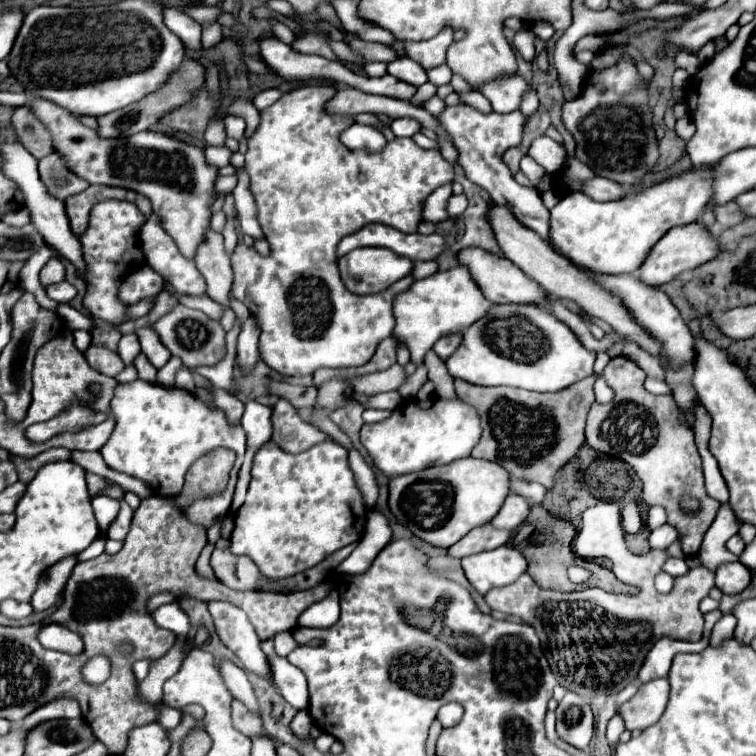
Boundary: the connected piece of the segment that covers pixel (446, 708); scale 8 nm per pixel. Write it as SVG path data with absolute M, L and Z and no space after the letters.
M447 703L439 709L437 719L443 723L443 727L451 727L451 725L459 723L461 715L463 715L463 707L459 703Z

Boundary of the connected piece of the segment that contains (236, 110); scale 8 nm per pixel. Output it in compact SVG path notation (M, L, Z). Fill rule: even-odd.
M235 97L235 99L231 101L231 105L225 109L225 113L229 113L229 115L239 115L239 117L243 117L243 119L247 121L247 131L245 131L247 137L249 137L249 135L255 131L255 127L259 125L259 111L257 111L255 105L253 105L249 99L245 99L245 97Z

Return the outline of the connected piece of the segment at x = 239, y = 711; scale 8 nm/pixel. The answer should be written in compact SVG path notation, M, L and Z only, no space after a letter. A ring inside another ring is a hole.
M233 699L231 703L233 707L233 723L239 731L243 731L247 737L253 737L253 735L259 735L263 733L263 723L261 723L261 717L253 711L249 711L241 701Z

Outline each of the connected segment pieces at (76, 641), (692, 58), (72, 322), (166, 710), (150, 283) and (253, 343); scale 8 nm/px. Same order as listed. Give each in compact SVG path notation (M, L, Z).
M45 625L39 633L39 643L47 649L69 653L69 655L81 655L83 653L83 641L73 631L67 631L67 627L61 625Z
M679 51L679 53L675 55L675 65L677 65L679 69L685 69L689 75L693 75L693 73L701 67L701 61L699 61L699 57L697 57L695 53Z
M59 305L57 313L69 329L85 329L89 333L93 333L93 329L95 329L95 323L91 321L91 317L85 317L83 313L75 311L71 305Z
M163 703L158 705L158 722L167 730L174 729L181 722L182 713Z
M143 265L135 269L131 275L127 275L127 281L119 291L119 299L125 305L135 305L143 299L157 297L161 289L163 289L163 277L155 273L149 265Z
M249 315L247 321L243 323L239 339L237 339L237 361L245 371L249 371L253 367L253 363L259 359L259 349L257 349L259 335L261 335L259 323L253 315Z

